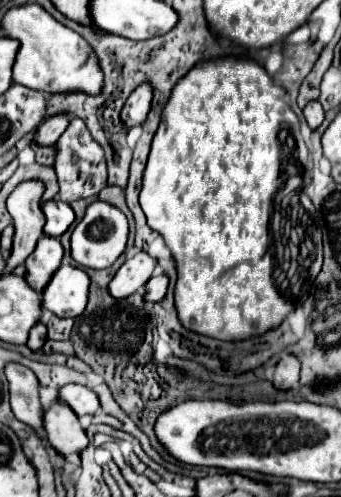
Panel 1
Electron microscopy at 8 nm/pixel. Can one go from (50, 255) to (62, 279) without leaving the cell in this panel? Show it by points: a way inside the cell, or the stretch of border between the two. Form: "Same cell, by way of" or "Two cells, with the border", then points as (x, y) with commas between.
Two cells, with the border (41, 294), (42, 291), (47, 287), (47, 284), (50, 283), (53, 274), (57, 272), (57, 270), (64, 263)

